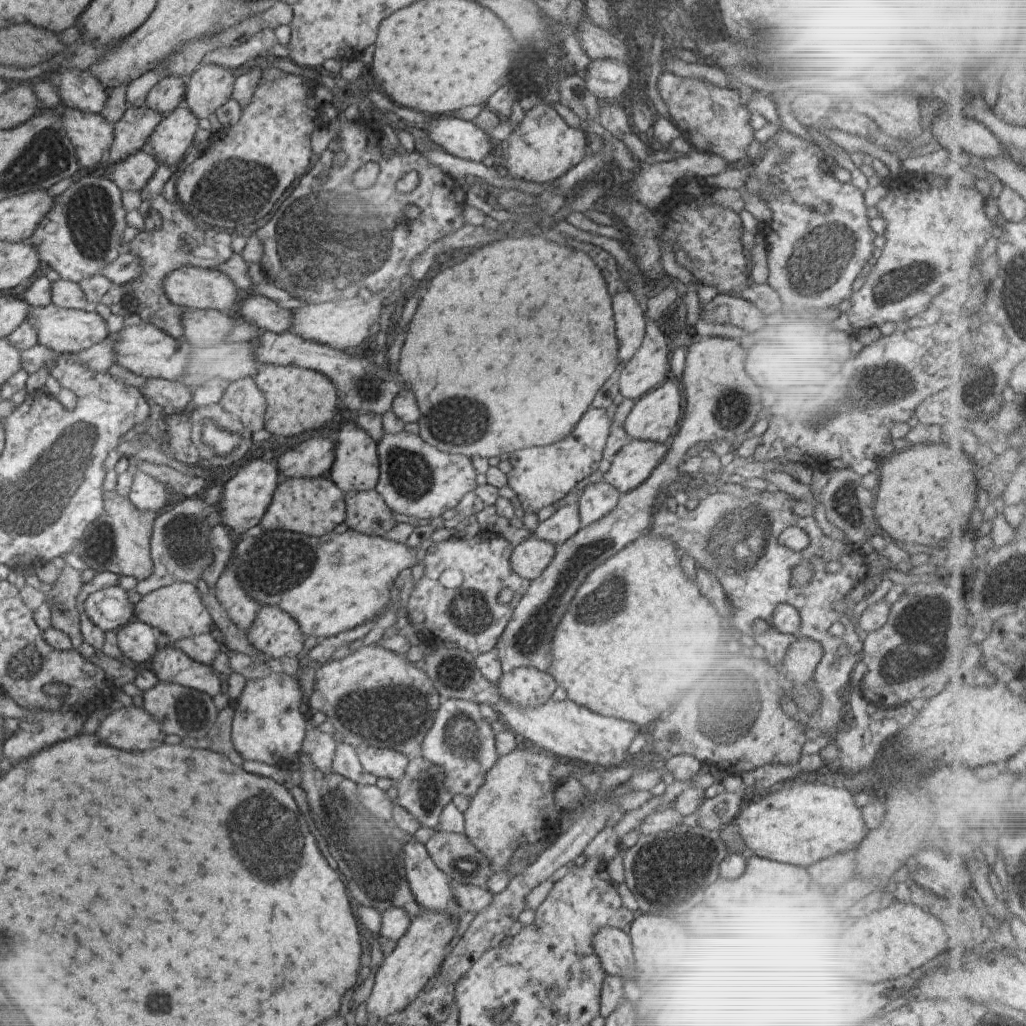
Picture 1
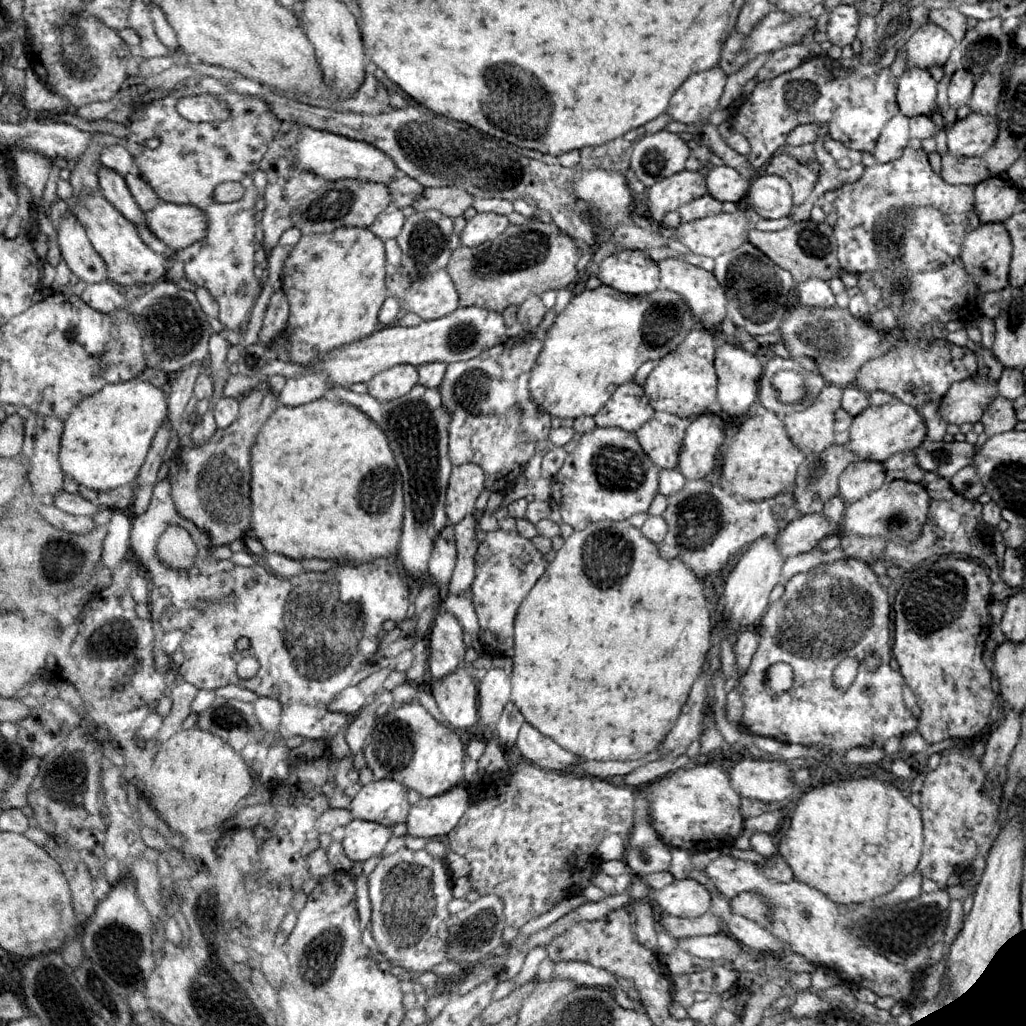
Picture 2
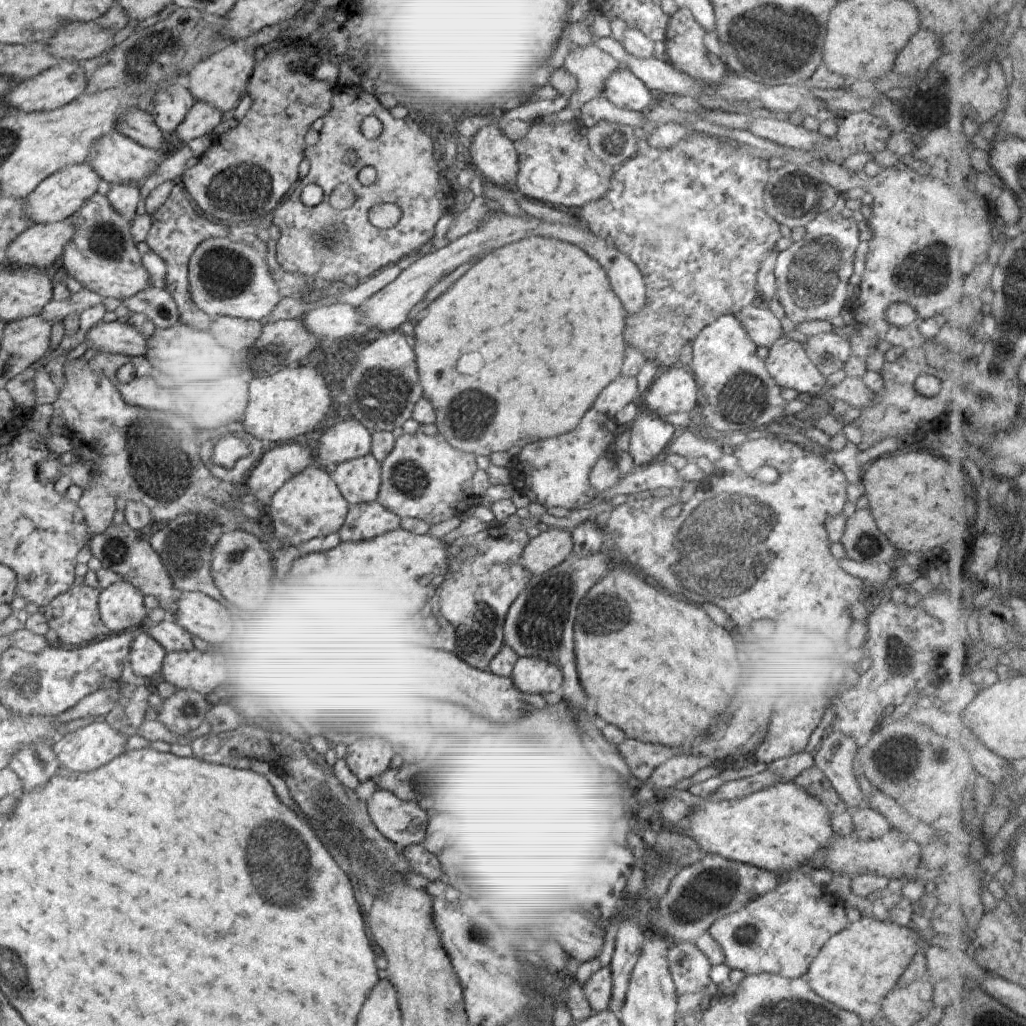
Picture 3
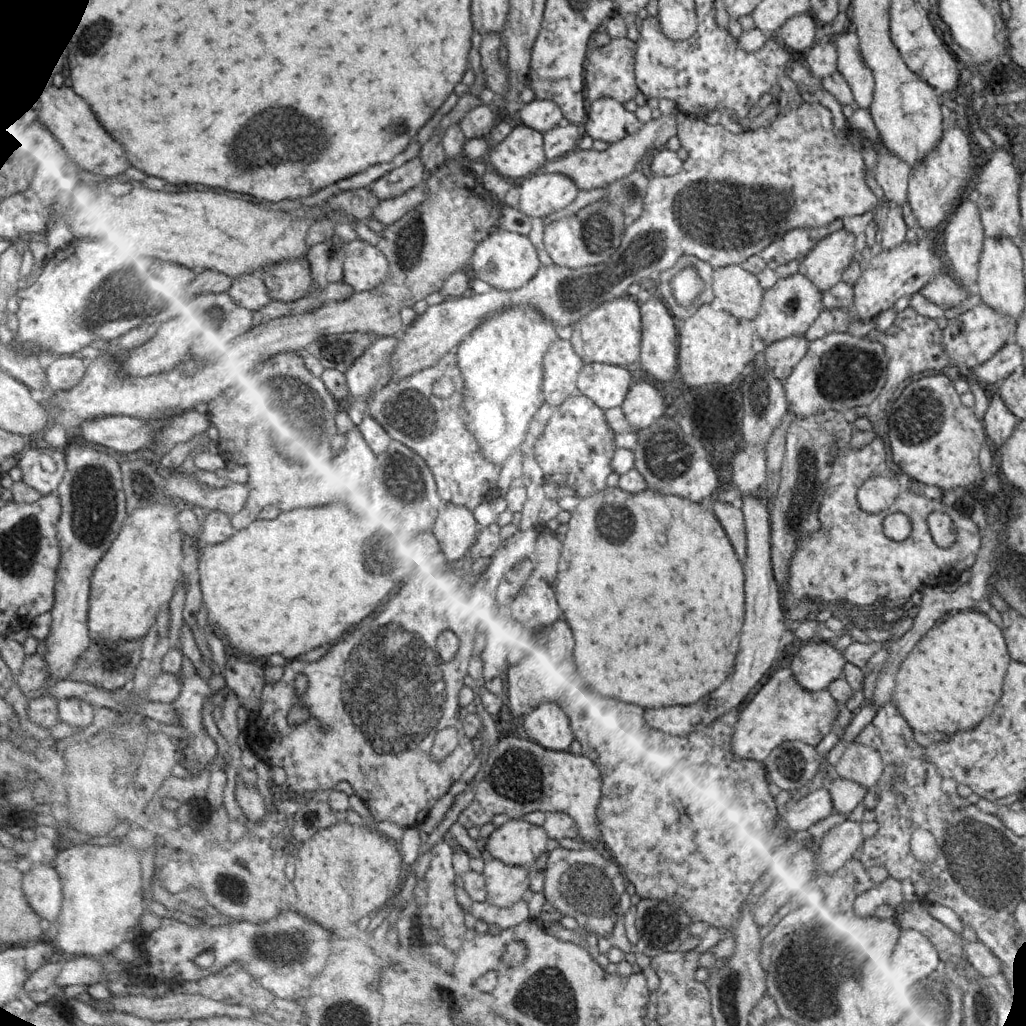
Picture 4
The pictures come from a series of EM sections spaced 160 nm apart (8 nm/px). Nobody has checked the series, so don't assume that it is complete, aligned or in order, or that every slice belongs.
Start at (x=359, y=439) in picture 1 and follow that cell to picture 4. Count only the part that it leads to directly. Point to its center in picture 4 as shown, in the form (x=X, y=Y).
(x=605, y=385)

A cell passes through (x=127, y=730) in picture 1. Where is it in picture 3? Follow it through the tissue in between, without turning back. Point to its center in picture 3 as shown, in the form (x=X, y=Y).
(x=97, y=744)

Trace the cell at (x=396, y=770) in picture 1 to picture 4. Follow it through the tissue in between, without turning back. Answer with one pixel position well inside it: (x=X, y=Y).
(x=364, y=266)

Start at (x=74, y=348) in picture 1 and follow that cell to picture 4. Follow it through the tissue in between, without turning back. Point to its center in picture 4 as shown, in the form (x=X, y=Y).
(x=823, y=265)

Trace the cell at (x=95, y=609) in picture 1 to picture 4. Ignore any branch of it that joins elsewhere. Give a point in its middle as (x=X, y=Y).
(x=607, y=120)

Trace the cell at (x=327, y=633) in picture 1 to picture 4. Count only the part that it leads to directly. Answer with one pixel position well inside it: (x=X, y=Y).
(x=500, y=362)

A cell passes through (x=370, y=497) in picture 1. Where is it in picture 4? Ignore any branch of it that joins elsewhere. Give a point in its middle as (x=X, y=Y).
(x=561, y=366)

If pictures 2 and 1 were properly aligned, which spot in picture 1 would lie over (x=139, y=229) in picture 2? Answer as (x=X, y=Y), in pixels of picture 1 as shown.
(x=627, y=963)

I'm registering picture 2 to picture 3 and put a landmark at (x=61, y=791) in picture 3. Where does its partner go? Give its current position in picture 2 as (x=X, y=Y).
(x=701, y=26)

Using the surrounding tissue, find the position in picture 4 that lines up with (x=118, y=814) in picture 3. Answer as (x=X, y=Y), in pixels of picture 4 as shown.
(x=423, y=17)

